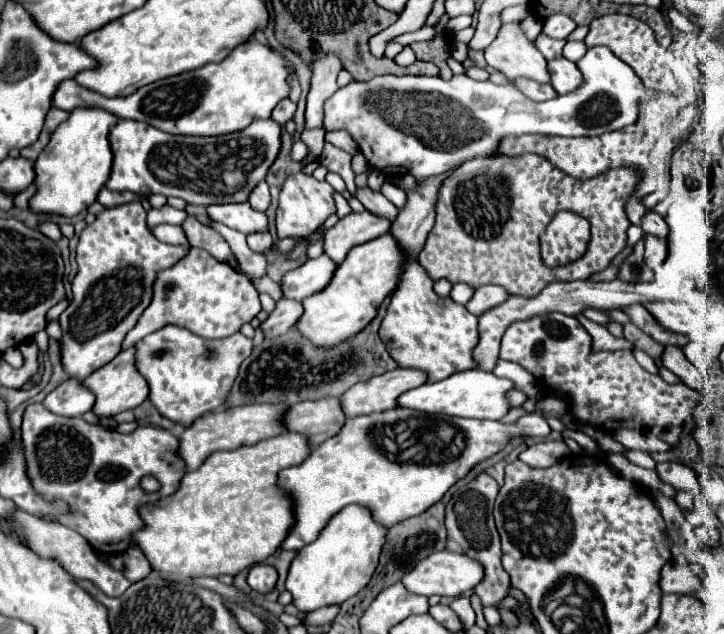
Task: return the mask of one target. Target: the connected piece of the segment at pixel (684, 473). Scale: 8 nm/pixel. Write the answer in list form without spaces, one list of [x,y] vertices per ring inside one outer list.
[[[667,461],[667,463],[659,463],[659,477],[673,485],[675,491],[681,491],[681,489],[689,489],[693,495],[699,493],[699,481],[697,481],[697,473],[683,465],[683,463],[677,463],[677,461]]]

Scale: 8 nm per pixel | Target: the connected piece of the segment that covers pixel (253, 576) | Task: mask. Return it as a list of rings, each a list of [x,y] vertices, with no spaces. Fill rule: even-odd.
[[[259,563],[255,567],[251,567],[249,571],[249,577],[247,577],[247,583],[253,591],[259,591],[259,593],[269,593],[275,589],[275,583],[277,583],[277,571],[275,567],[271,565],[265,565],[265,563]]]

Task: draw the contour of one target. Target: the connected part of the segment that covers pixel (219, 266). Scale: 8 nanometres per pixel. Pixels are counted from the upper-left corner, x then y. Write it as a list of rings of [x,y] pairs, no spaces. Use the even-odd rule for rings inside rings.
[[[189,249],[189,255],[181,259],[167,271],[161,271],[157,283],[153,285],[153,301],[141,315],[137,327],[129,331],[125,337],[125,347],[131,347],[145,335],[165,327],[165,325],[179,325],[195,335],[219,339],[229,337],[241,329],[241,325],[249,323],[261,311],[259,293],[251,281],[243,275],[235,273],[231,267],[225,267],[223,261],[217,261],[203,249]]]

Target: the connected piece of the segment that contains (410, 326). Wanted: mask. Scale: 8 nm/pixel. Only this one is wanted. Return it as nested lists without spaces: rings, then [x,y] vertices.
[[[409,261],[403,267],[401,281],[379,327],[379,337],[385,341],[389,355],[399,367],[423,369],[431,383],[441,381],[457,371],[477,367],[471,355],[479,341],[477,317],[471,315],[465,305],[455,303],[451,297],[439,297],[433,291],[433,281],[429,275],[425,275],[425,269],[417,261]]]

